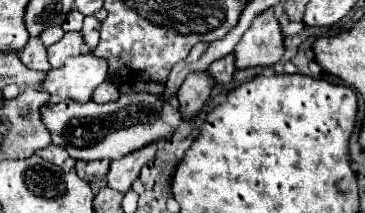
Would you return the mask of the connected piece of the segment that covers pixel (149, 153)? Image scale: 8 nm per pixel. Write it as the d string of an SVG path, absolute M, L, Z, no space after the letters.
M152 143L152 147L144 147L140 151L134 151L132 155L126 155L124 159L112 161L110 163L110 171L108 171L108 187L112 187L114 191L120 193L128 193L132 183L138 179L140 169L152 161L156 155L156 143Z

